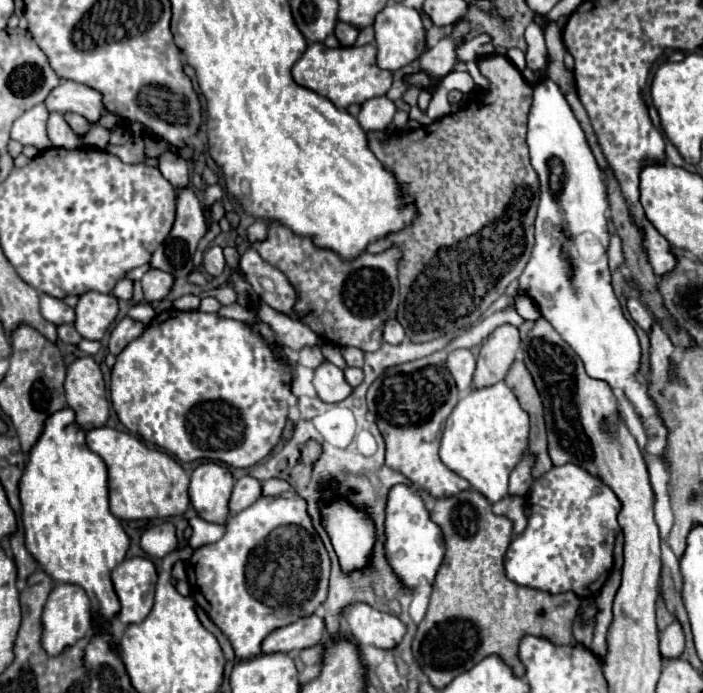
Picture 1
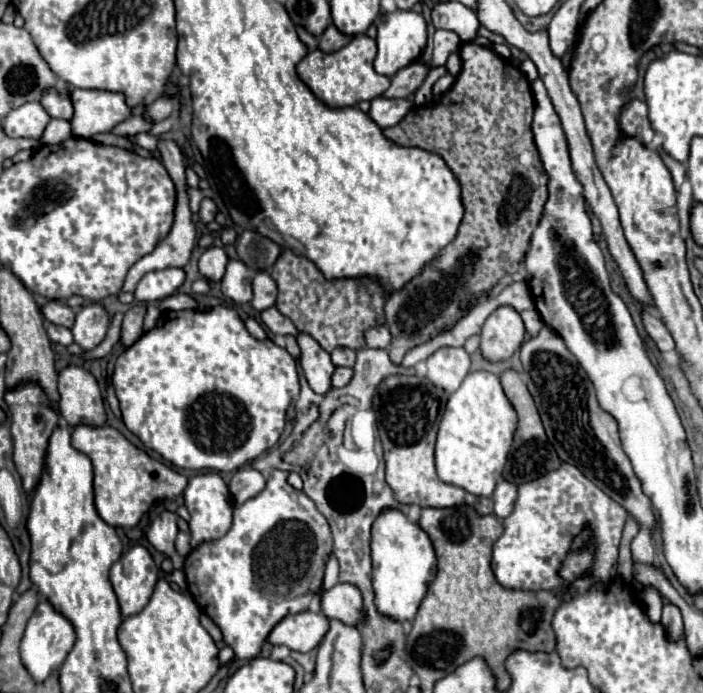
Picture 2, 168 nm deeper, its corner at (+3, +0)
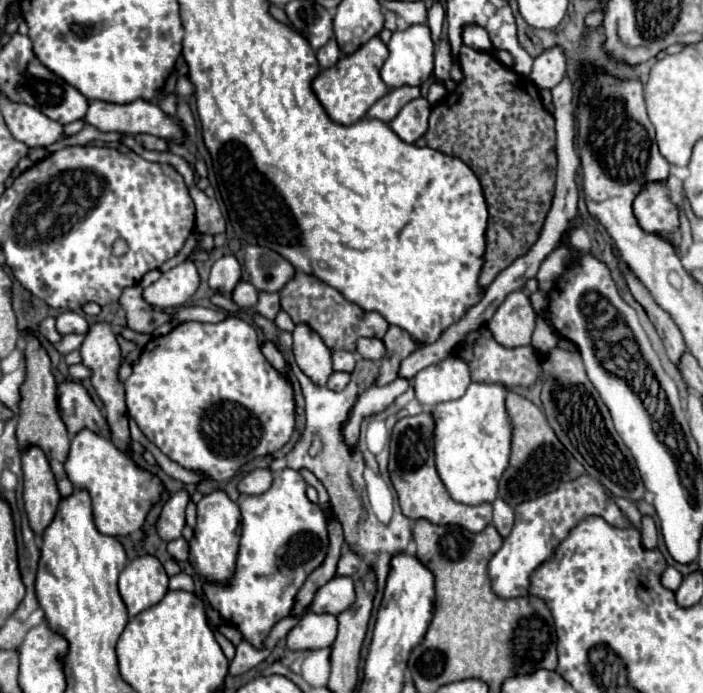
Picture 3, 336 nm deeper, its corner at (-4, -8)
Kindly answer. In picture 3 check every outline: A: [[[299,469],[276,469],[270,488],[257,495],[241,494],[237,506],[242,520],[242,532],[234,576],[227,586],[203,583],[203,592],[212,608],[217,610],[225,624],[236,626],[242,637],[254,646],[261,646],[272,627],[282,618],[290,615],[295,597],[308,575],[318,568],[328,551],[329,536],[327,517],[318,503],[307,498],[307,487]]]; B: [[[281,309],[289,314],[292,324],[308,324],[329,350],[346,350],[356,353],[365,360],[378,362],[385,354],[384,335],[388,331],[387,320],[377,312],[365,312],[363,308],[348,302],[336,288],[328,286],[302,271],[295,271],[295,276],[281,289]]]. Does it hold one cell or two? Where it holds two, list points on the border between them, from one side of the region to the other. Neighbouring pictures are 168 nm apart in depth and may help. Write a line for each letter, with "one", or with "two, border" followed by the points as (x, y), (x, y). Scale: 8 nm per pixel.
A: one
B: two, border (381, 340), (377, 337), (360, 337), (355, 342), (355, 352)

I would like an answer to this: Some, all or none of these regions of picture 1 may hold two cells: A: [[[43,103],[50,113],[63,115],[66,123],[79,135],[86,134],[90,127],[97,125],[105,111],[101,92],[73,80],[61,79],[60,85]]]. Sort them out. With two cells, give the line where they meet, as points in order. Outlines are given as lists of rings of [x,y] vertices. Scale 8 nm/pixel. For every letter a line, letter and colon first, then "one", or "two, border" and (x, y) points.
A: two, border (62, 114), (68, 111), (79, 113), (92, 125)

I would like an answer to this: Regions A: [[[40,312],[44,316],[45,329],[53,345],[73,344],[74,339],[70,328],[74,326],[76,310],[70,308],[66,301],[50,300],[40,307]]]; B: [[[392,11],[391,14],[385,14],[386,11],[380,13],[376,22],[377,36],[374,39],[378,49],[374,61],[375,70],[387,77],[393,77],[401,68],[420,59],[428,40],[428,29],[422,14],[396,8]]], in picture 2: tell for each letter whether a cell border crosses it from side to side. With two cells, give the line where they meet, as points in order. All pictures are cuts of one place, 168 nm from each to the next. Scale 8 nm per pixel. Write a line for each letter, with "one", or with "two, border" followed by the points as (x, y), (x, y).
A: two, border (45, 322), (48, 320), (51, 323), (69, 328)
B: one

